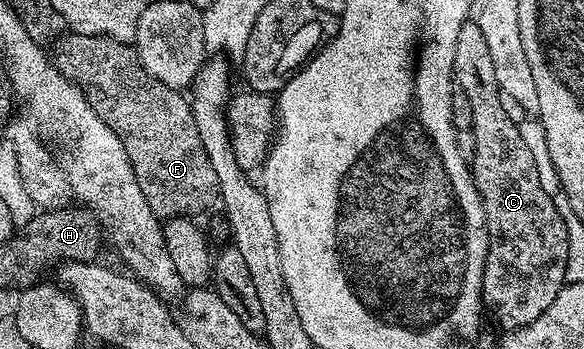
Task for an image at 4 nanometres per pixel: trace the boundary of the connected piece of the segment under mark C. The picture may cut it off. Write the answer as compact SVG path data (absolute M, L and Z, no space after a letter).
M468 19L460 27L460 35L456 35L456 55L454 56L454 75L453 84L460 87L460 91L464 91L464 95L468 99L468 104L472 106L472 127L476 139L476 159L472 162L472 172L474 174L474 186L482 200L484 207L484 215L486 216L486 234L490 240L490 249L486 253L486 262L484 263L484 275L482 276L482 308L490 317L499 325L497 328L502 331L519 329L520 327L528 327L528 323L536 323L536 319L540 319L540 315L544 315L544 311L548 311L548 307L552 304L552 299L556 299L556 295L562 290L563 285L567 284L565 279L565 267L568 260L568 227L565 226L565 219L561 217L560 212L554 206L551 194L546 194L546 189L542 186L542 177L538 174L538 165L534 162L531 146L524 143L524 139L520 139L520 131L518 130L518 121L510 118L506 114L503 98L500 96L500 90L496 83L496 70L492 64L492 54L488 52L488 42L484 39L484 34L480 32L477 20Z

